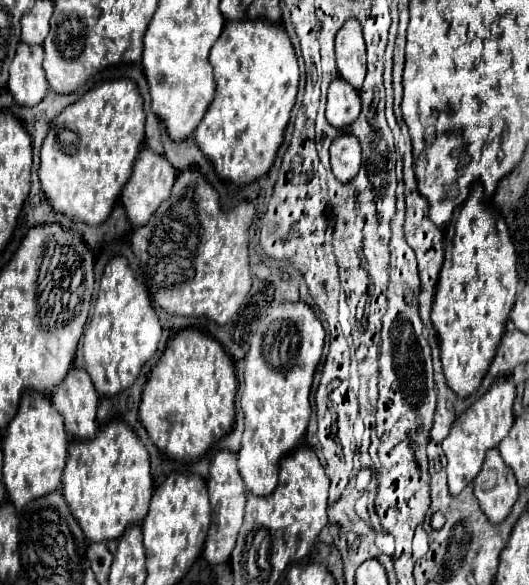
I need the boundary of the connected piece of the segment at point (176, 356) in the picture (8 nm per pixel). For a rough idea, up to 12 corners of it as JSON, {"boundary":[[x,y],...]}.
{"boundary":[[183,328],[149,372],[139,418],[193,462],[233,428],[233,358]]}

